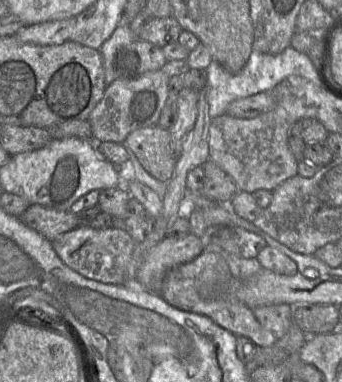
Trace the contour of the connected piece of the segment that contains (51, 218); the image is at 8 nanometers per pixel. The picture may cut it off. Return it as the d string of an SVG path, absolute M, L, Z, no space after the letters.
M39 204L30 205L19 219L51 242L79 226L77 214L70 210L56 210Z

